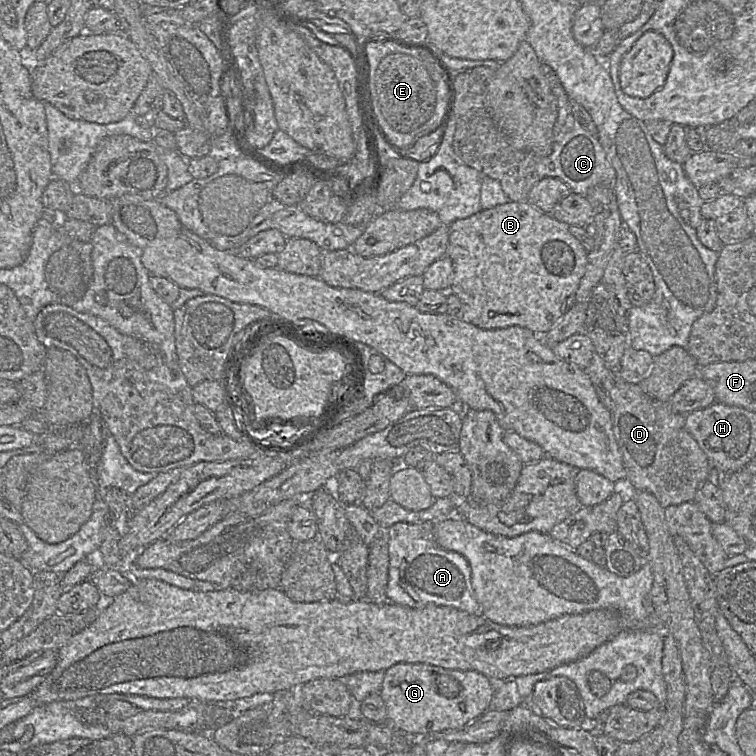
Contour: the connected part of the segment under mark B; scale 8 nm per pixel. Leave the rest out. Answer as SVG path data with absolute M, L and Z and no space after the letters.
M527 201L509 202L493 208L481 210L470 217L459 219L449 225L449 239L446 256L453 265L453 280L448 292L455 294L462 303L462 320L482 329L500 329L511 326L520 326L542 336L550 331L560 319L575 304L575 295L579 283L585 272L587 251L581 243L570 234L569 226L562 223L551 214L545 213L532 206Z

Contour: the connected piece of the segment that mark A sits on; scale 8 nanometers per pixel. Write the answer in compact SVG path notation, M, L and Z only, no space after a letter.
M398 522L388 529L387 602L410 608L429 604L450 606L469 614L482 616L471 584L468 561L459 553L441 548L433 536L434 522L408 524Z

